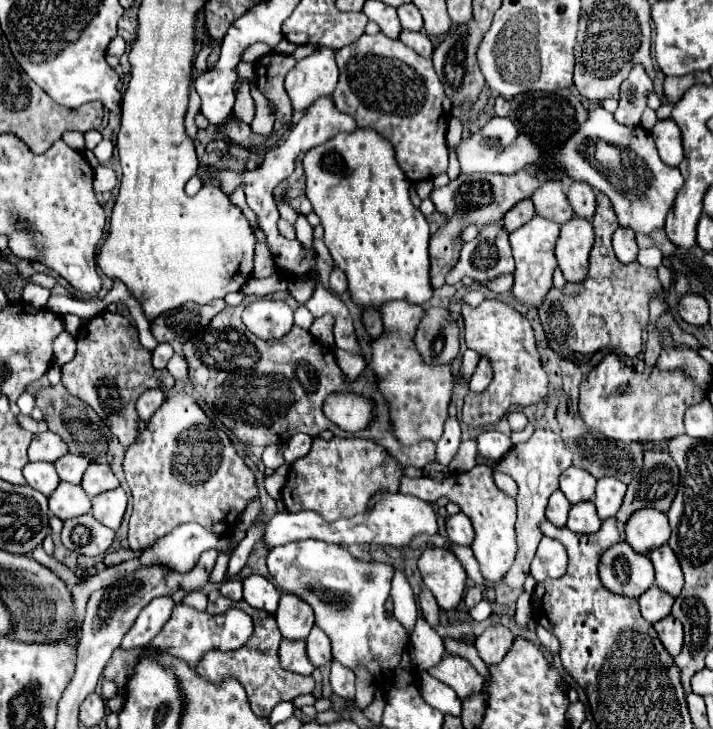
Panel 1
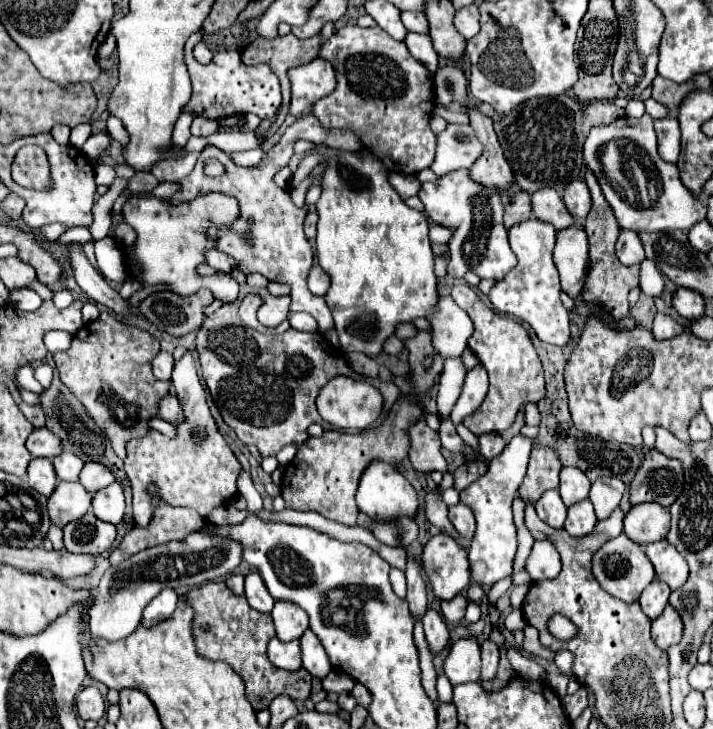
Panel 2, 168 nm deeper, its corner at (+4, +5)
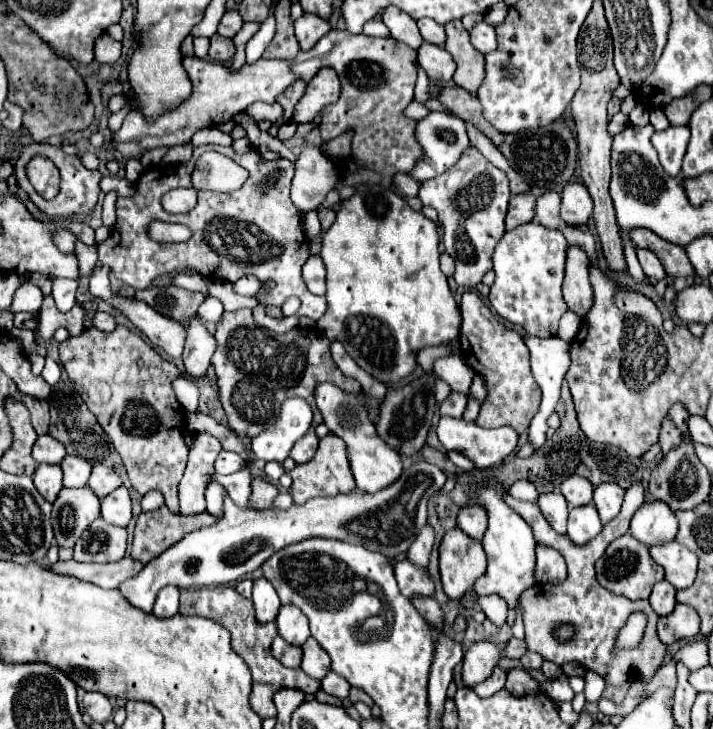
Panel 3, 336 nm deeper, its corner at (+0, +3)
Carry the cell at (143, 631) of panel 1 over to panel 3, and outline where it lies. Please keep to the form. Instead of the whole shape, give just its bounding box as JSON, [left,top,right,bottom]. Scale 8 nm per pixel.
[153,585,179,617]

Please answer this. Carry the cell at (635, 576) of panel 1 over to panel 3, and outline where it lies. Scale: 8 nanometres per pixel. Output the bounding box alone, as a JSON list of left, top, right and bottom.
[595,533,663,599]

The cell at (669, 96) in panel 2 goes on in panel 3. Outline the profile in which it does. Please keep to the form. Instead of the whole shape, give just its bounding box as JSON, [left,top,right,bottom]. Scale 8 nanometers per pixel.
[665,95,697,125]

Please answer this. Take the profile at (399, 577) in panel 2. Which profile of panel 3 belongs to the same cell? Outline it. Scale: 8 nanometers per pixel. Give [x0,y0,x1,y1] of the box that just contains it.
[395,561,435,597]

